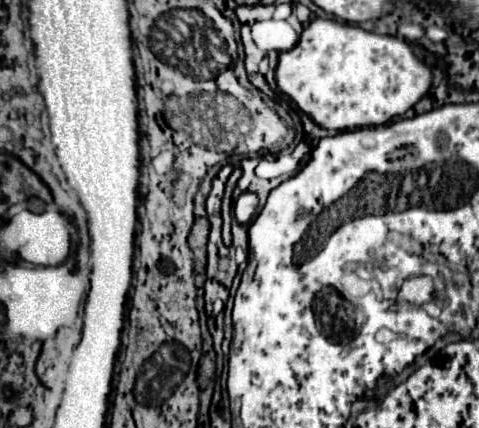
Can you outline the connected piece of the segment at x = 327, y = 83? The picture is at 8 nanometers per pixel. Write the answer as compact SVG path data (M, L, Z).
M317 18L303 28L295 48L279 56L275 80L281 92L291 96L291 100L319 126L327 130L355 130L387 124L395 114L405 114L431 88L431 70L415 58L407 42L401 38L377 36L359 26Z

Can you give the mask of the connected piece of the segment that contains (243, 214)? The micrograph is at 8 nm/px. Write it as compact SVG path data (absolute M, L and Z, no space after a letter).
M253 192L243 194L237 200L237 204L235 204L235 218L237 218L237 222L241 222L241 224L249 222L251 216L255 214L255 210L257 210L257 196Z

